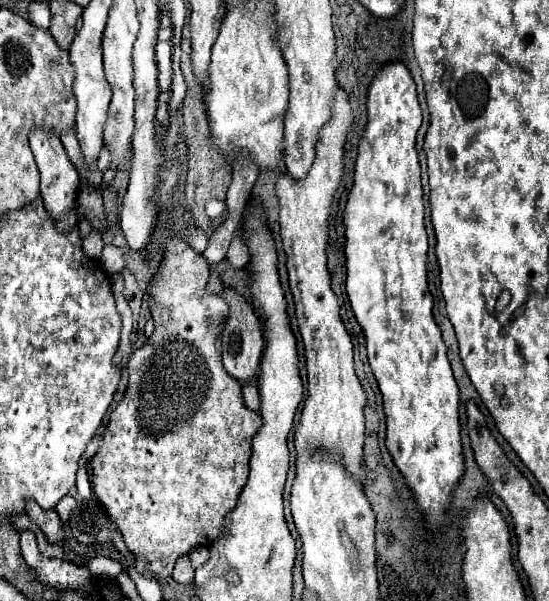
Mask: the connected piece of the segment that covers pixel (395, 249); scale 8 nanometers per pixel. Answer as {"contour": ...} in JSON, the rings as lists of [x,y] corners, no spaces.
{"contour":[[[395,61],[383,65],[367,91],[367,125],[357,145],[353,187],[347,197],[345,257],[347,295],[357,323],[367,341],[367,357],[383,395],[387,415],[385,445],[411,487],[419,509],[429,523],[445,521],[451,491],[463,475],[463,453],[459,435],[459,389],[451,373],[441,331],[433,319],[433,297],[427,289],[427,233],[423,223],[421,167],[415,151],[415,135],[421,125],[421,107],[409,69]]]}

